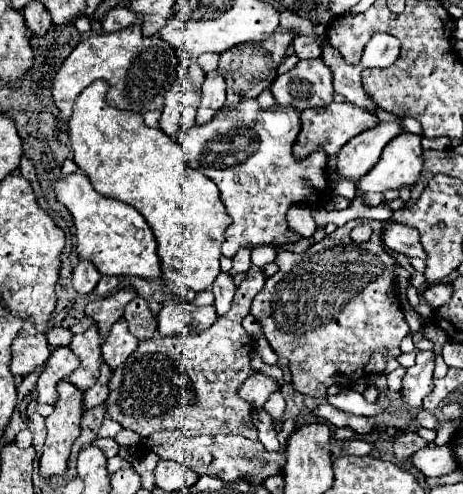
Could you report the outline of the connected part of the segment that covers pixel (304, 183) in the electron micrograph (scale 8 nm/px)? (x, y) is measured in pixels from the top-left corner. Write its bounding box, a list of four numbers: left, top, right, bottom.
[180,99,328,257]

